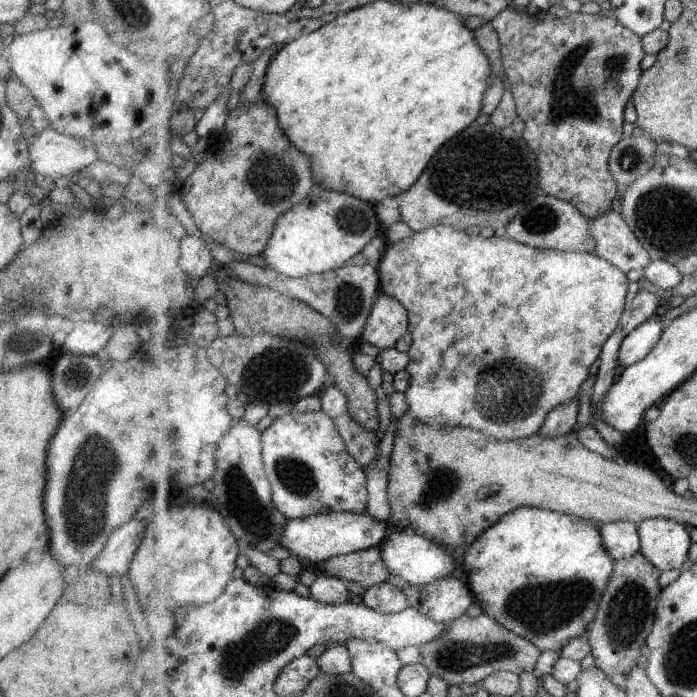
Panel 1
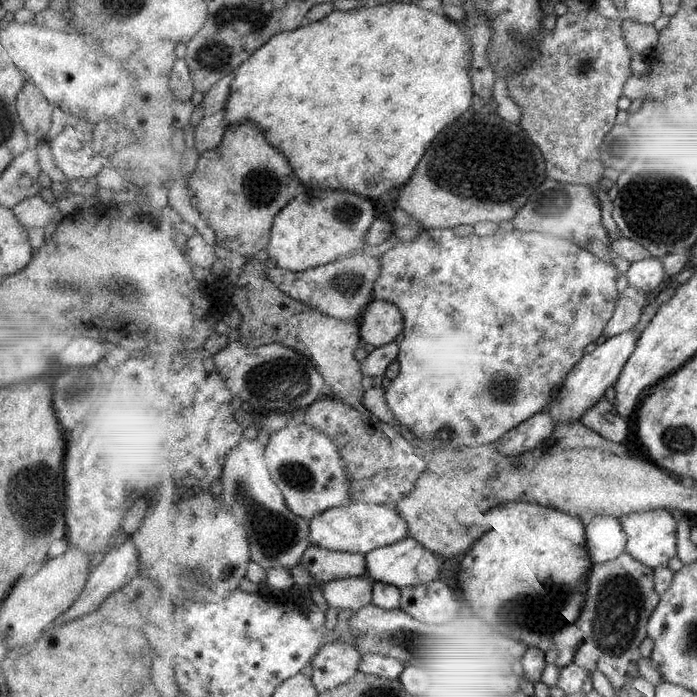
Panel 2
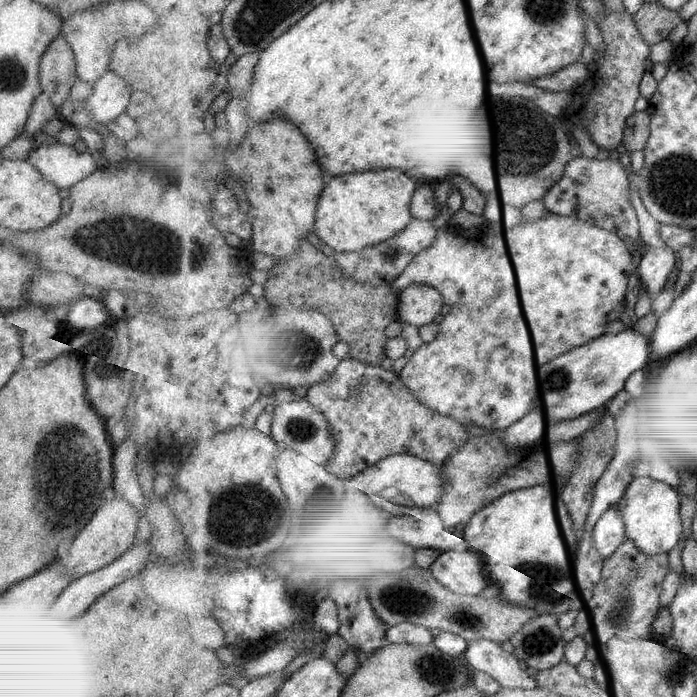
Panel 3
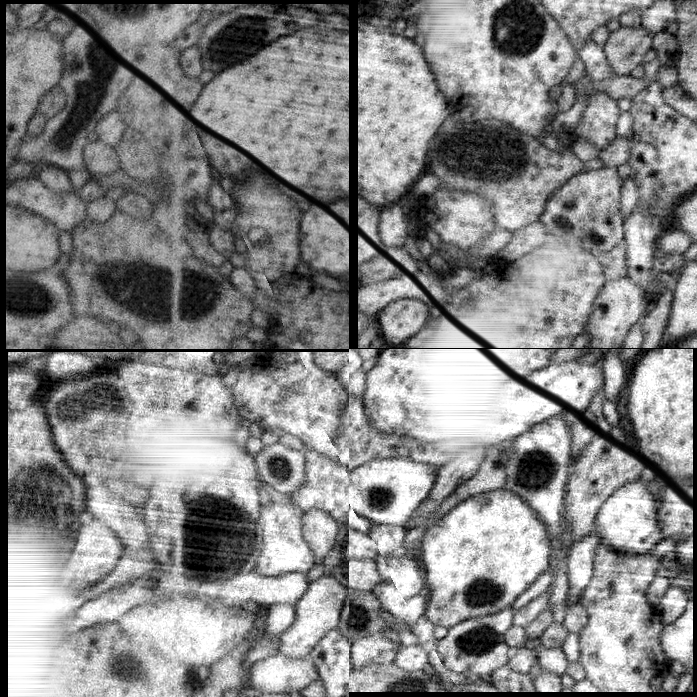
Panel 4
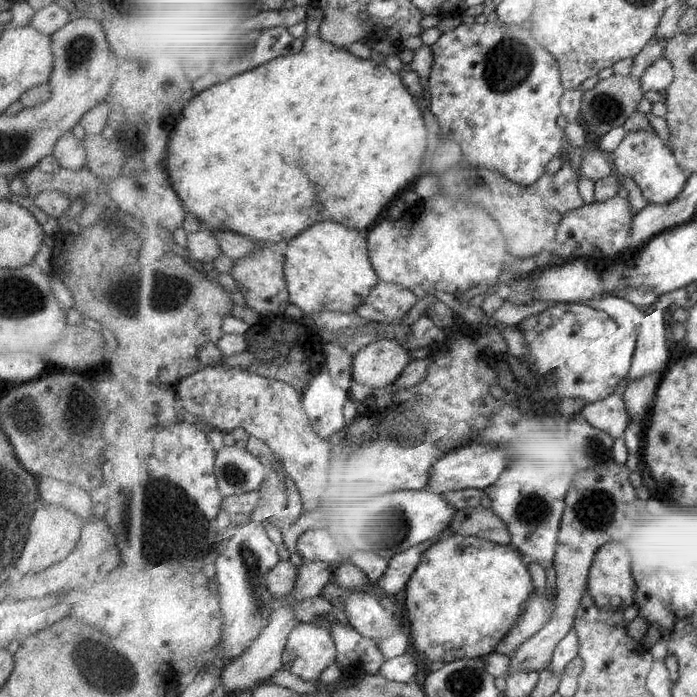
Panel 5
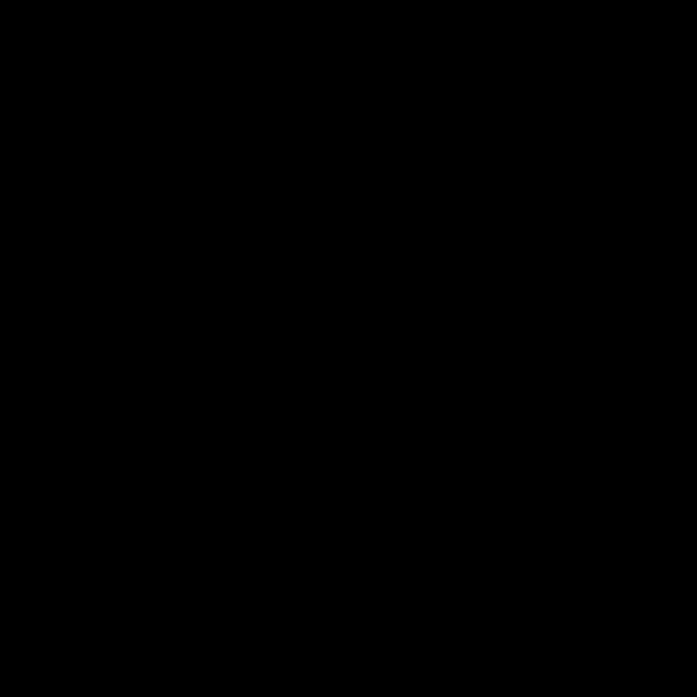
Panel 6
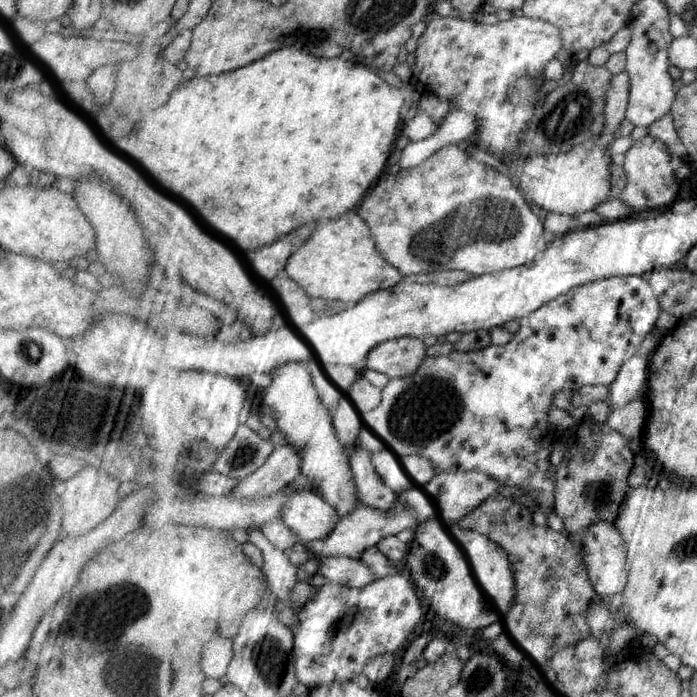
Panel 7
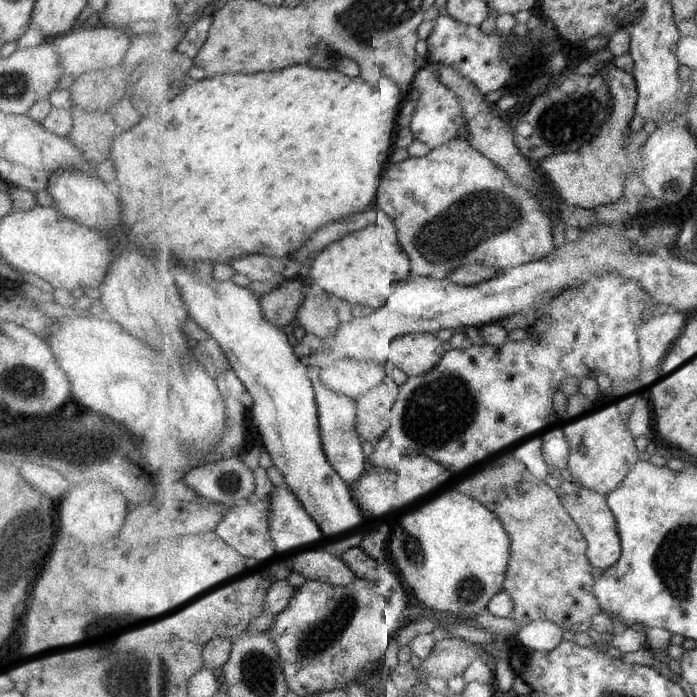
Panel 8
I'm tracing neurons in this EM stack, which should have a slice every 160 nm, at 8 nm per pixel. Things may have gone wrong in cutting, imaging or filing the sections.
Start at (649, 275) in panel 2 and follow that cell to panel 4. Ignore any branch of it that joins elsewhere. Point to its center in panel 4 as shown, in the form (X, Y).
(622, 304)

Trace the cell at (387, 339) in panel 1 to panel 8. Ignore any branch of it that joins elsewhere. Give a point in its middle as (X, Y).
(415, 354)

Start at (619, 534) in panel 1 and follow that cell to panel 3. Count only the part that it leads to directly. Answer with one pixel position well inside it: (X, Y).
(611, 533)

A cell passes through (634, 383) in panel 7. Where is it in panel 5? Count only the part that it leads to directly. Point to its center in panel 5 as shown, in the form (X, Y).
(654, 350)

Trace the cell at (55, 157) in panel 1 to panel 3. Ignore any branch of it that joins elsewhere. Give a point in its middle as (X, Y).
(109, 96)

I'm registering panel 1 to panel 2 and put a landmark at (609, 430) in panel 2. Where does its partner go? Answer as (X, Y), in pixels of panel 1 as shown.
(615, 436)

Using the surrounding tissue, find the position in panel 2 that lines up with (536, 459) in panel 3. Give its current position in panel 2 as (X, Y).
(501, 482)

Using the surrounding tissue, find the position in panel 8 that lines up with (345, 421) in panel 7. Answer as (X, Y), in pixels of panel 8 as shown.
(343, 452)

